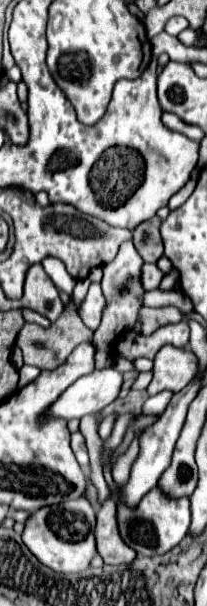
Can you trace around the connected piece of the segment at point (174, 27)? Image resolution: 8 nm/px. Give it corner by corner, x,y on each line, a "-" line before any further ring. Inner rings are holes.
171,17
169,19
169,23
165,25
165,31
169,33
169,35
179,35
183,29
187,29
189,27
189,21
185,19
185,17

